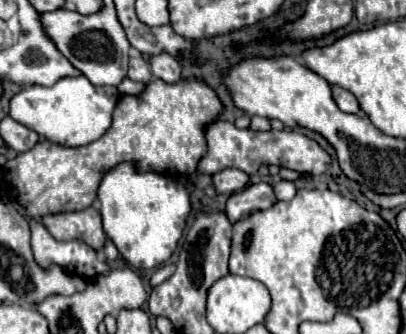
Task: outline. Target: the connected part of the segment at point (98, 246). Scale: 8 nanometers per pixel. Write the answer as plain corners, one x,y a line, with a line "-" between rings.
90,206
80,212
62,212
48,214
42,218
42,224
56,240
80,240
100,252
106,244
106,234
102,230
100,212

